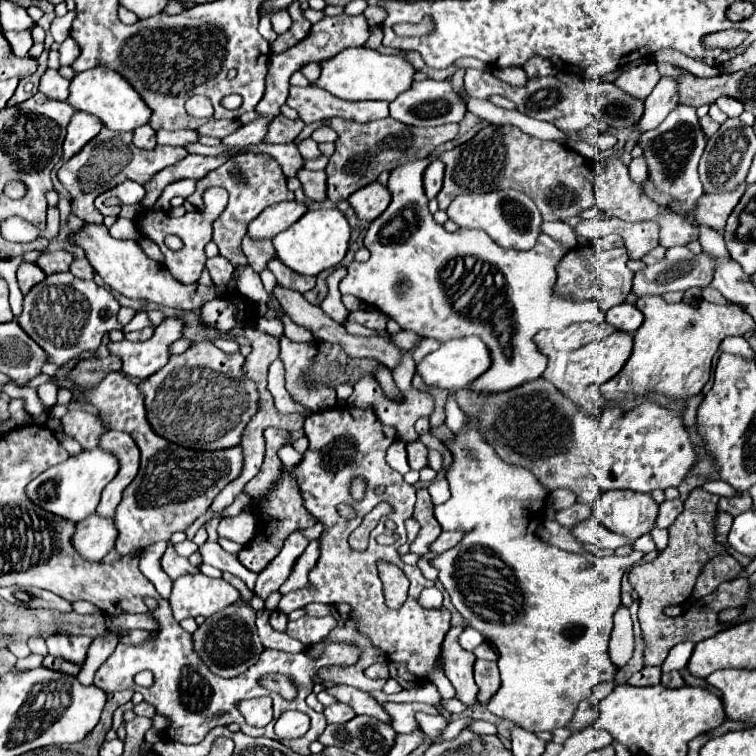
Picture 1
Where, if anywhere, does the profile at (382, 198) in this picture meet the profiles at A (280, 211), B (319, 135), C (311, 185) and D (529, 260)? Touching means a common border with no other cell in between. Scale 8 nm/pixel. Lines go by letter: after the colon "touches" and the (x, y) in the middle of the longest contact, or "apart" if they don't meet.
A: apart
B: apart
C: apart
D: touches (386, 207)

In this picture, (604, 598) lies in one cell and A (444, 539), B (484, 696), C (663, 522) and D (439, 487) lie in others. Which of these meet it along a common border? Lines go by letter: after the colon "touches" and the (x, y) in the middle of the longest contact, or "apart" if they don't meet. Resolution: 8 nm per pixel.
A: touches (456, 543)
B: touches (500, 683)
C: apart
D: touches (449, 489)

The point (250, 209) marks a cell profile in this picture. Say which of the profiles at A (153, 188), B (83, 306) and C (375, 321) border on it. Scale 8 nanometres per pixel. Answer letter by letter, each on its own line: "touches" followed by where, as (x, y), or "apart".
A: touches (213, 168)
B: apart
C: apart

